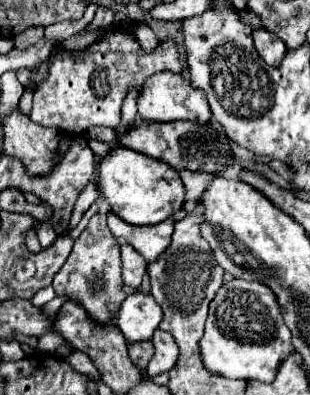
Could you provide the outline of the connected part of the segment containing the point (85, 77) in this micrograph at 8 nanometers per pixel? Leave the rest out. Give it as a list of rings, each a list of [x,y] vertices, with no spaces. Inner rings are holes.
[[[113,29],[103,41],[89,45],[85,51],[59,51],[49,67],[49,77],[35,89],[29,117],[43,125],[55,127],[67,135],[77,137],[89,127],[119,127],[121,105],[129,87],[141,89],[147,75],[171,69],[181,73],[181,61],[171,41],[159,45],[153,53],[143,53],[137,39],[129,33]]]

